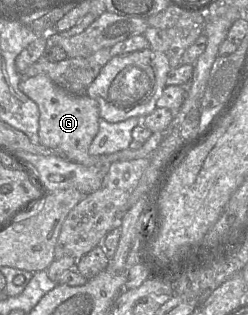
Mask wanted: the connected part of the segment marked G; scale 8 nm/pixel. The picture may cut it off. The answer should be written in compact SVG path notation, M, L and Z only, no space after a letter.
M46 75L22 79L20 89L39 108L38 136L40 144L58 152L58 155L54 156L64 157L69 161L84 166L109 166L116 161L139 158L149 158L150 160L151 154L158 148L164 137L163 131L154 132L138 150L127 148L111 154L93 156L89 154L88 149L99 130L100 115L97 101L86 94L76 96L67 92Z

